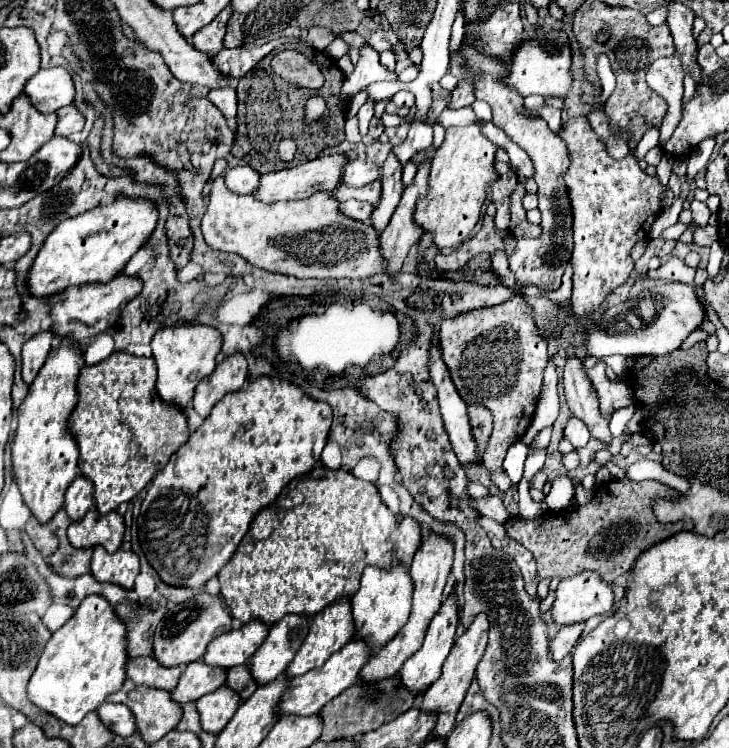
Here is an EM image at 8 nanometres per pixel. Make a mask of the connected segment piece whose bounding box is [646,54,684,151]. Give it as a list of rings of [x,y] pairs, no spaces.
[[[678,54],[670,58],[658,58],[646,74],[648,86],[652,86],[660,96],[664,96],[664,100],[670,106],[668,114],[664,116],[662,128],[660,128],[659,147],[662,151],[664,151],[663,141],[672,136],[682,116],[682,92],[684,92],[682,78],[684,74],[680,68]]]

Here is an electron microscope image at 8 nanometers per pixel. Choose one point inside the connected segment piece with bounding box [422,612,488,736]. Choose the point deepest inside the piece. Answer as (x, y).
(446, 694)

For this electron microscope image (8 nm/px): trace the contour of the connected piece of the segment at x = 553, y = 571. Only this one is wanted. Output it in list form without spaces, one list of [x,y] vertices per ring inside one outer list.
[[[610,480],[596,488],[594,498],[588,504],[558,514],[548,510],[534,520],[518,520],[506,524],[506,532],[534,554],[538,564],[538,580],[556,576],[568,578],[582,570],[598,570],[604,582],[612,584],[618,576],[626,574],[634,566],[636,558],[652,544],[658,544],[680,530],[694,528],[692,520],[688,518],[672,524],[662,524],[652,512],[656,498],[678,500],[680,496],[680,490],[658,480]]]

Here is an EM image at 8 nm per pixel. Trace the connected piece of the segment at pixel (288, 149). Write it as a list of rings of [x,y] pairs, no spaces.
[[[290,138],[280,140],[280,144],[278,144],[278,154],[280,154],[280,160],[282,160],[282,162],[284,162],[284,158],[294,158],[294,154],[296,154],[296,144],[294,144],[294,140],[290,140]]]

